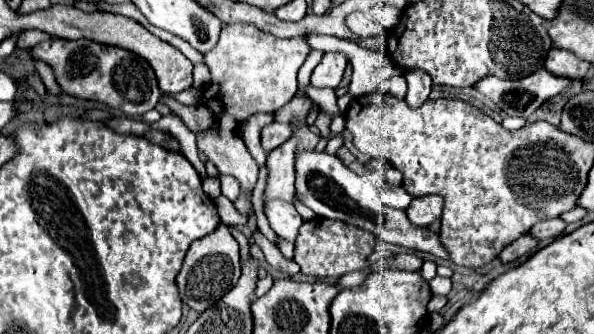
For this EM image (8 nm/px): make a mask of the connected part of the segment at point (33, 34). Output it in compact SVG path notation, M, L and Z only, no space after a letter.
M30 29L30 31L22 31L18 35L18 41L16 41L16 47L24 47L24 49L30 49L34 47L36 43L44 41L44 39L52 39L50 35L44 35L42 31L36 31L36 29Z

